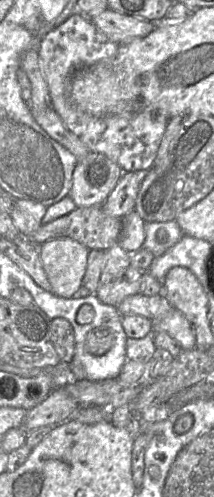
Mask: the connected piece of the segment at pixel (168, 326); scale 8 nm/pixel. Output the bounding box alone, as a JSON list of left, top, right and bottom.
[151,308,196,350]

